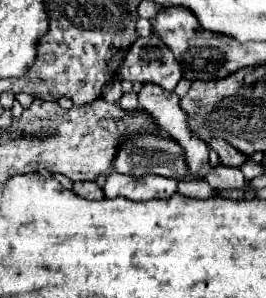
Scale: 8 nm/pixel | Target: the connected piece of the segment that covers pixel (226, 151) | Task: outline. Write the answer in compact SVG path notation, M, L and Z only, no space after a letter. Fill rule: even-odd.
M210 139L208 141L208 147L210 149L214 149L218 155L220 155L220 163L222 165L230 165L230 167L238 167L238 165L242 165L248 157L246 155L242 155L238 149L234 149L234 147L230 147L230 143L226 143L224 139Z

